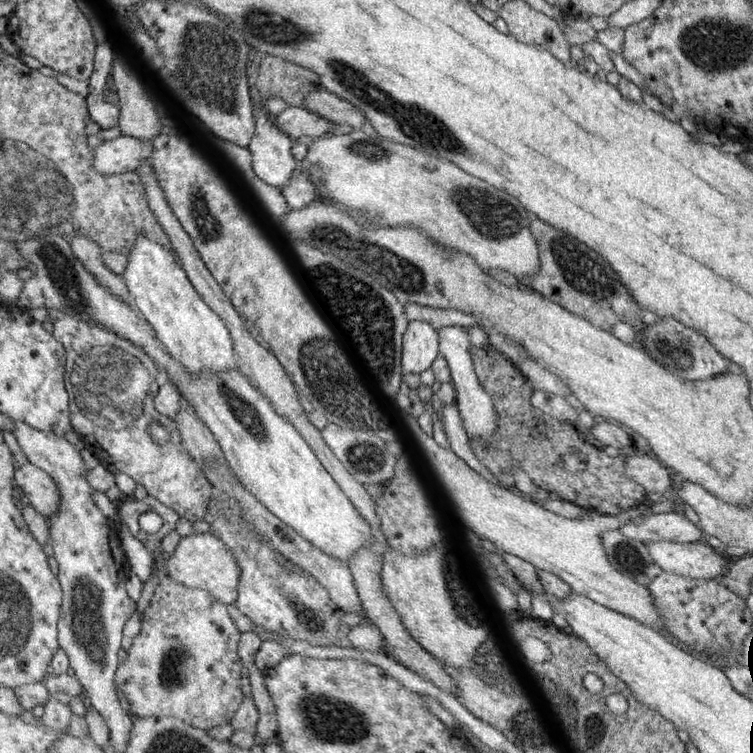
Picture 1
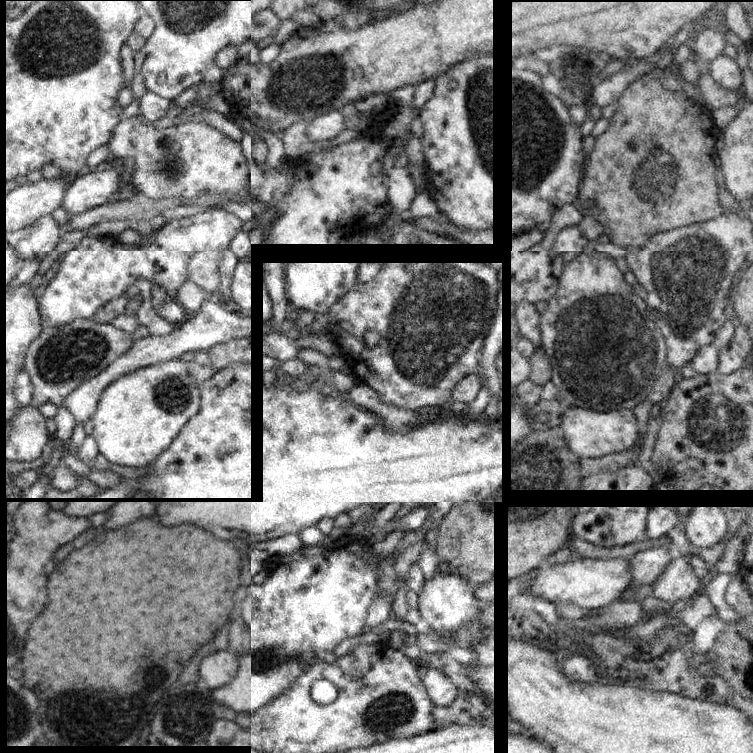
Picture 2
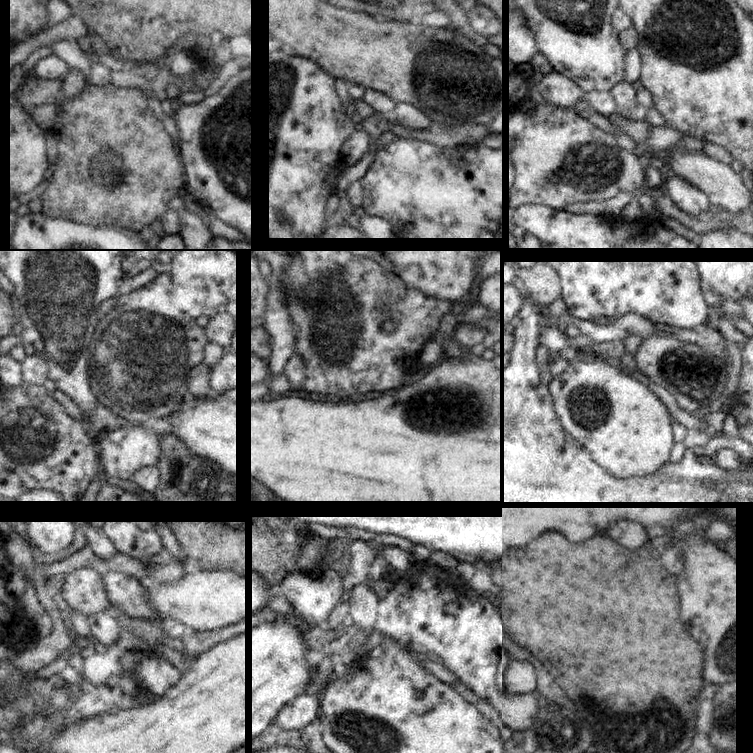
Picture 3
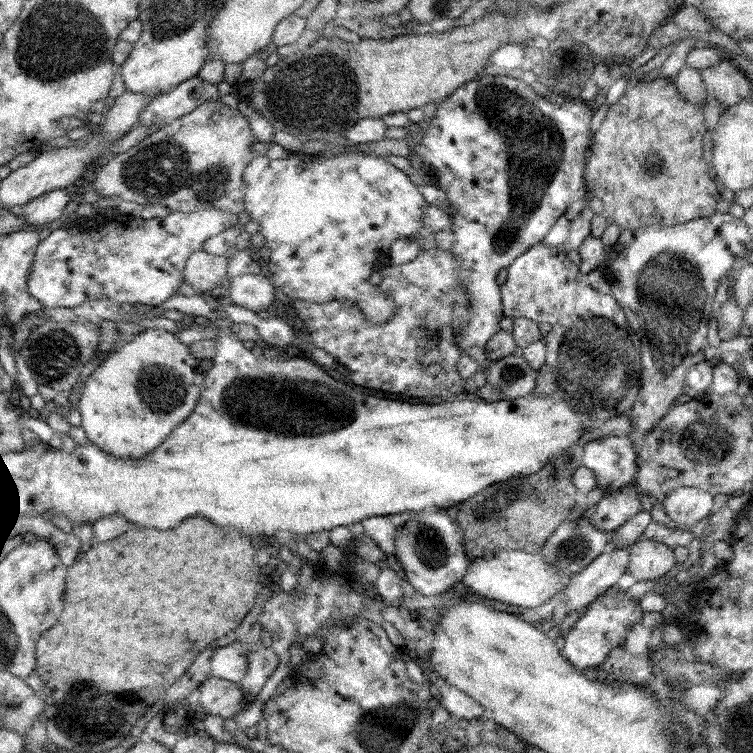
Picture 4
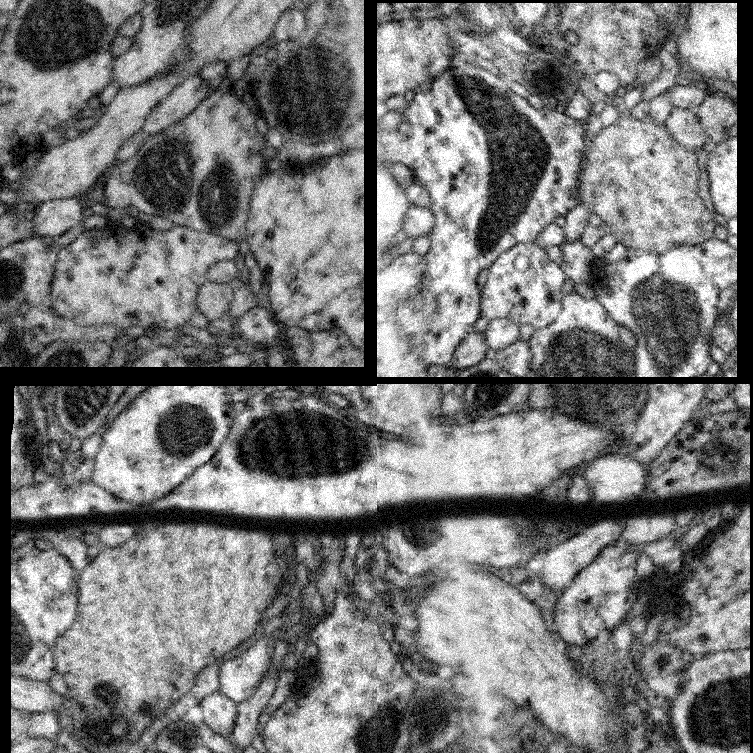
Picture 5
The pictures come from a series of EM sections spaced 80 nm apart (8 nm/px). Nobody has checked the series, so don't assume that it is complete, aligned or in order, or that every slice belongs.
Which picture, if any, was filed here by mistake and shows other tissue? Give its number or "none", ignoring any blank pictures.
1

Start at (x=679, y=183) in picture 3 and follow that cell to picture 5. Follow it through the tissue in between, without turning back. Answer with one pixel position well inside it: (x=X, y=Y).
(x=53, y=218)

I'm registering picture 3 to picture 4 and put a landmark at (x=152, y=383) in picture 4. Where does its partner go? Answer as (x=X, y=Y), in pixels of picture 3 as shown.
(x=597, y=399)

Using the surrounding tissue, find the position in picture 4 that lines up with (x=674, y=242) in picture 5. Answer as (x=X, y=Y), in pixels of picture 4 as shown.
(x=679, y=217)

